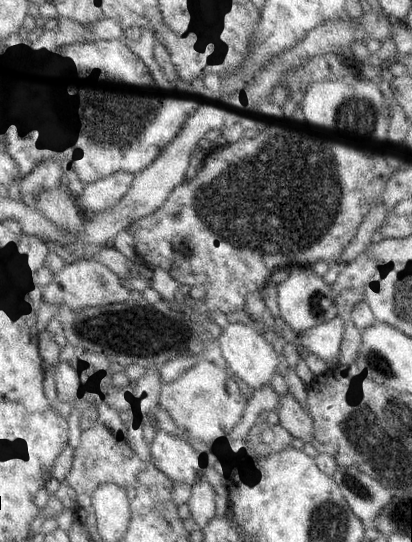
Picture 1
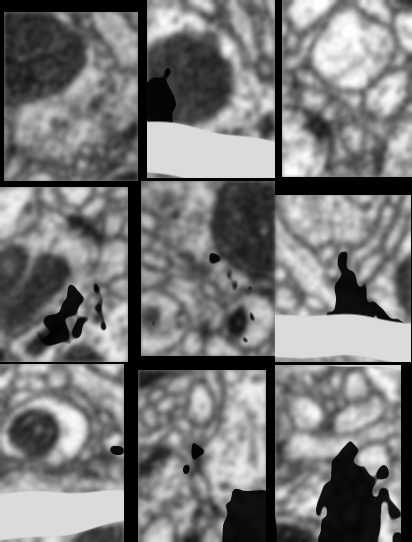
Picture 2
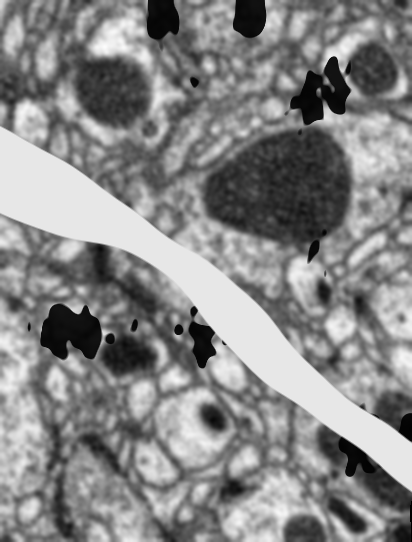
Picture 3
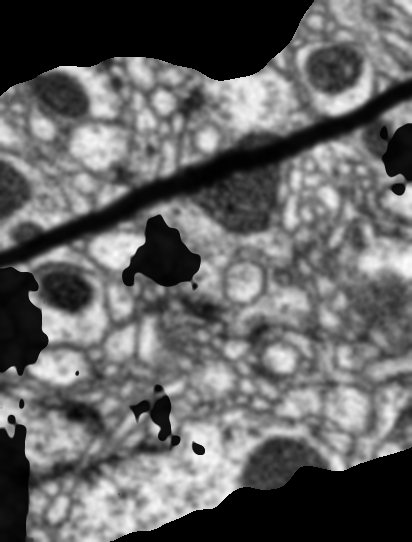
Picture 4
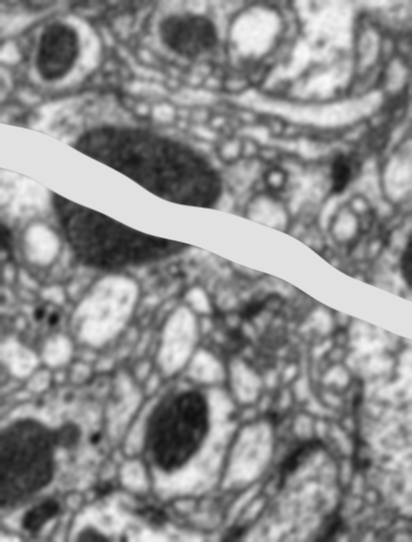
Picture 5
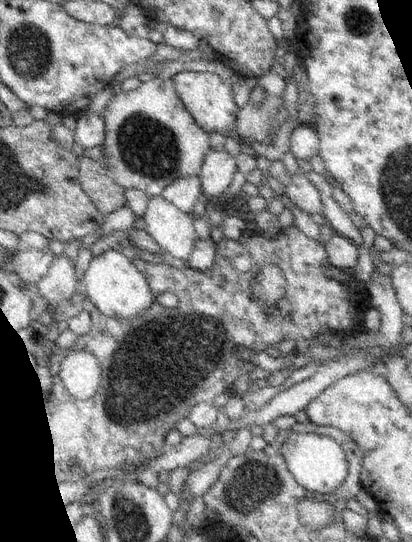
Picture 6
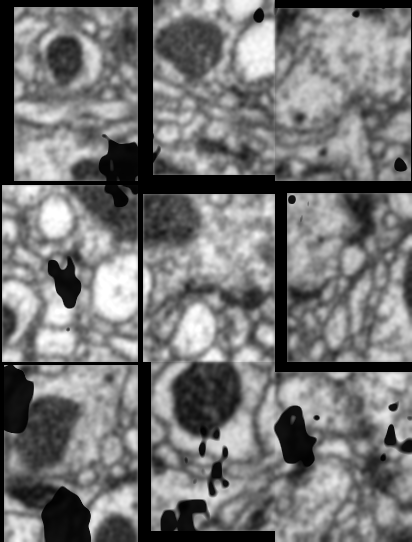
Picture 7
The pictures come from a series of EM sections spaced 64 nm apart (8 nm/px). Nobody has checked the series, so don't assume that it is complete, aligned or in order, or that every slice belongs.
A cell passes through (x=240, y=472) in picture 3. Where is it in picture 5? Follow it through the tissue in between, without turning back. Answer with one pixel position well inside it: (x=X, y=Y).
(x=133, y=476)

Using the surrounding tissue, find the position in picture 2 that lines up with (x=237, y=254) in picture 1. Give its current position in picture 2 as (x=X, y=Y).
(x=42, y=107)

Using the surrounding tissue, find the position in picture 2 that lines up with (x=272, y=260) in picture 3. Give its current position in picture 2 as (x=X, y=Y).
(x=18, y=122)

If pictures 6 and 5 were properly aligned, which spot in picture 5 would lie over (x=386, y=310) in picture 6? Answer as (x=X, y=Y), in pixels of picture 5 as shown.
(x=371, y=154)

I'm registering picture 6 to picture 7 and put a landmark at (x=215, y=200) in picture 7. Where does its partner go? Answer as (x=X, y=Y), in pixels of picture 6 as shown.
(x=239, y=349)

